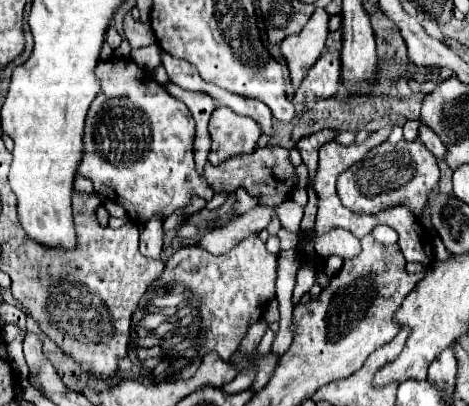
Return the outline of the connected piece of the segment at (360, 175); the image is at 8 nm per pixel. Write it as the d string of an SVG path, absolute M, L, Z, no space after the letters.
M384 141L378 147L370 149L358 163L346 169L336 183L338 197L344 207L354 213L378 213L388 207L406 205L418 219L426 205L426 195L438 185L440 169L436 157L422 147L422 143L400 141L396 145Z

